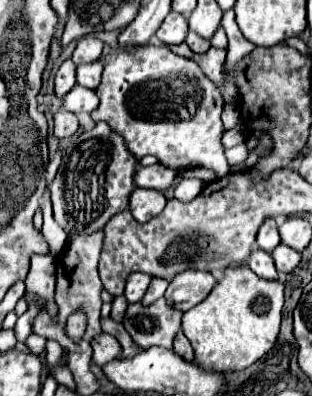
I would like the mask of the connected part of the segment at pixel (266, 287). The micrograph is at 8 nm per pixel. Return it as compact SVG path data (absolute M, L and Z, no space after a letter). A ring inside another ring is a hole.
M255 247L249 257L249 269L247 265L227 269L207 299L183 313L183 333L195 349L195 363L205 371L217 373L247 369L275 345L281 325L281 309L283 283L277 281L273 257Z

